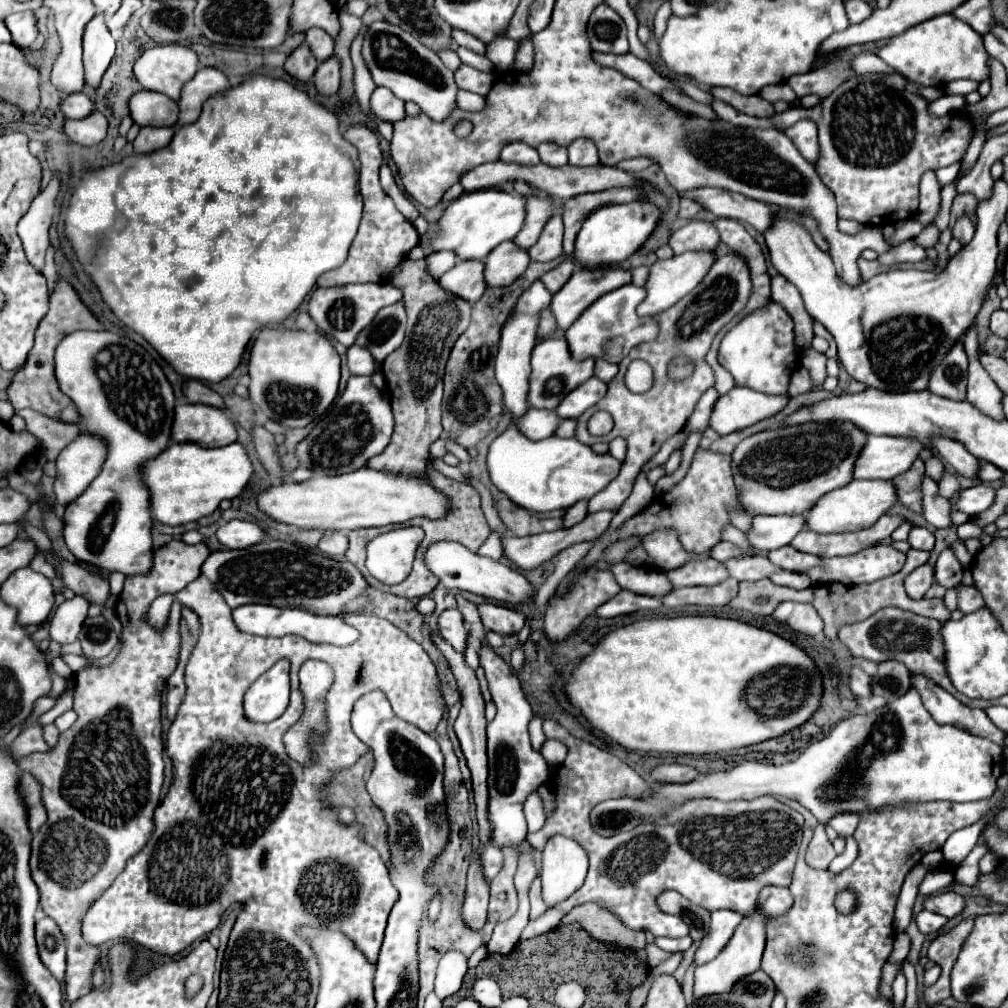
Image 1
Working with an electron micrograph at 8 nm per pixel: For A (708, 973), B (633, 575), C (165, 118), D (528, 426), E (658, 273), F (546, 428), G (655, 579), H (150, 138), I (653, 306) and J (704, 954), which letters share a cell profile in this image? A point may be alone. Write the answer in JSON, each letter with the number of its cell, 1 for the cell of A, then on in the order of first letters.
{"A":1,"B":2,"C":3,"D":4,"E":5,"F":4,"G":2,"H":6,"I":5,"J":7}

